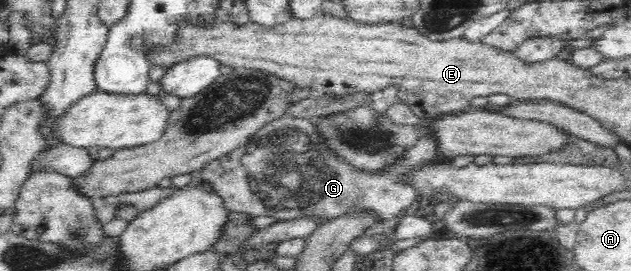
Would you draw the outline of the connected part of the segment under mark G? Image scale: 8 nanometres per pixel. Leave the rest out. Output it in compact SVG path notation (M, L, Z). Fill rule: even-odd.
M287 115L279 116L279 118L273 119L273 122L268 122L264 124L247 142L244 146L238 146L235 150L227 154L219 156L207 163L207 166L204 166L199 171L199 178L206 180L224 199L225 204L229 210L239 211L239 212L248 212L253 216L272 216L273 218L278 219L279 221L291 220L293 218L301 216L309 216L309 214L324 214L327 220L335 218L335 216L341 216L345 214L347 210L376 210L380 216L385 216L387 219L390 217L395 217L402 215L402 213L409 207L415 207L418 202L418 190L416 184L414 184L414 176L416 172L421 168L428 166L428 164L433 163L435 156L437 156L437 149L435 148L435 141L429 139L426 135L420 136L418 141L415 143L415 146L412 146L399 162L393 162L393 164L387 164L385 168L381 170L359 170L357 167L353 166L344 156L337 154L334 150L331 150L331 147L326 143L326 138L315 123L313 119L306 118L293 118Z

